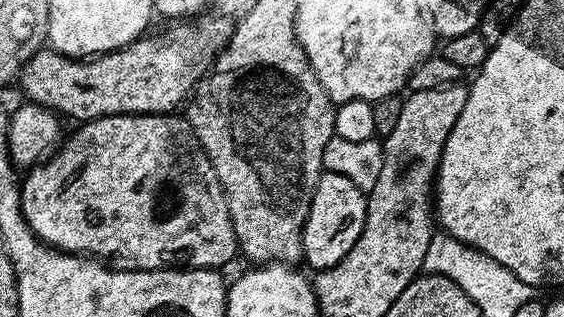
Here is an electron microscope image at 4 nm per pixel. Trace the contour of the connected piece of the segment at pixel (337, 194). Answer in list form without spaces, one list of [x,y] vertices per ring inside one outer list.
[[[322,171],[305,223],[304,263],[309,263],[313,270],[330,268],[348,254],[363,230],[367,214],[366,199],[366,193],[361,192],[355,182],[343,178],[343,174]]]

